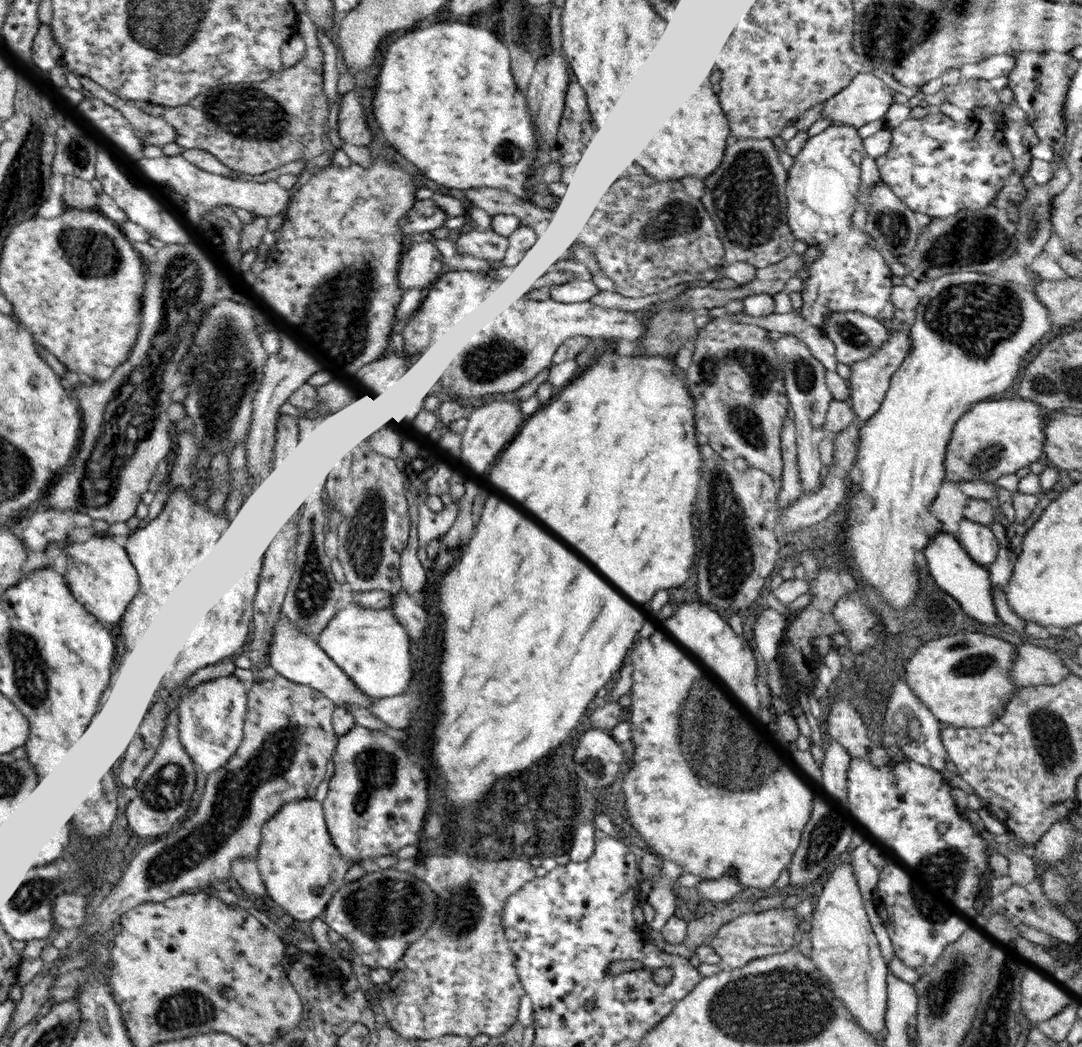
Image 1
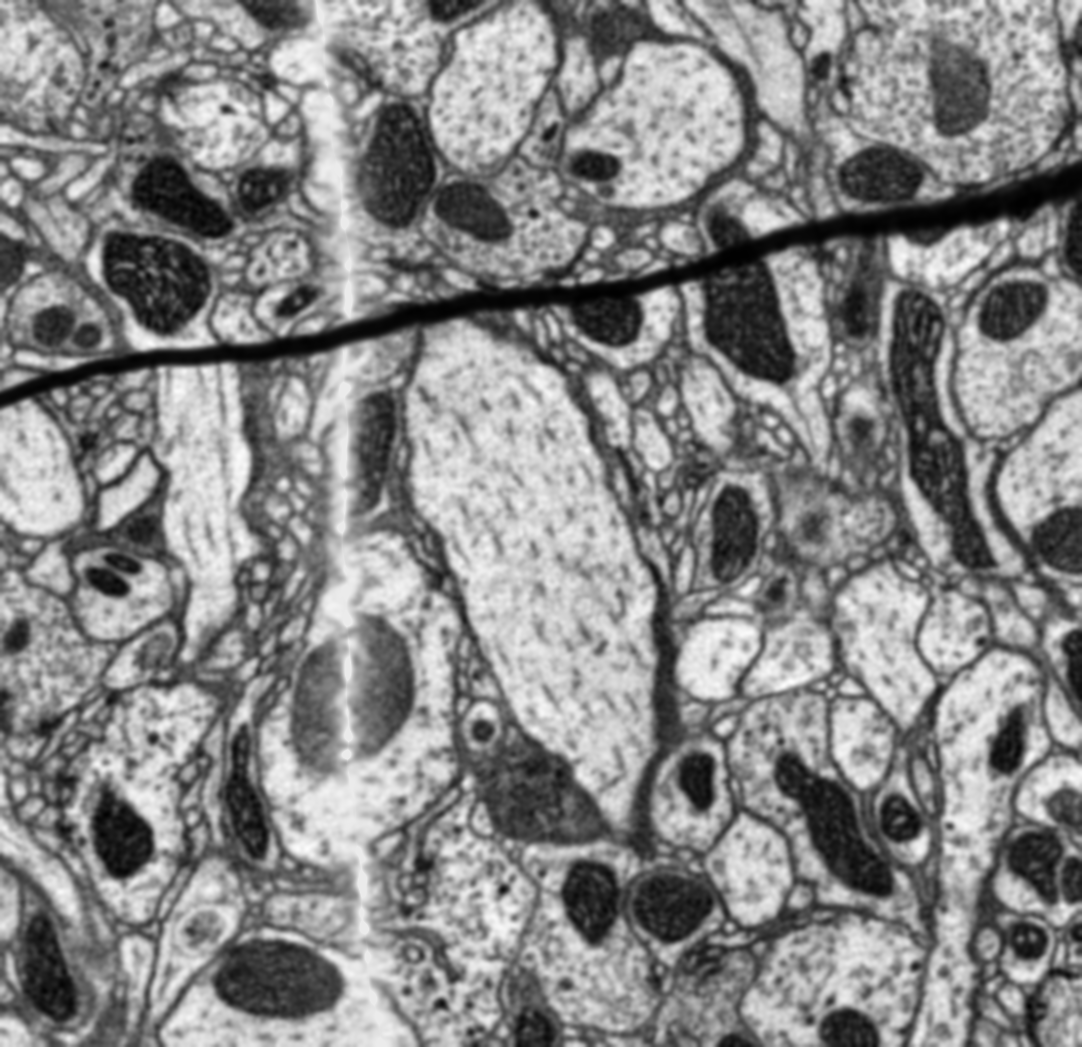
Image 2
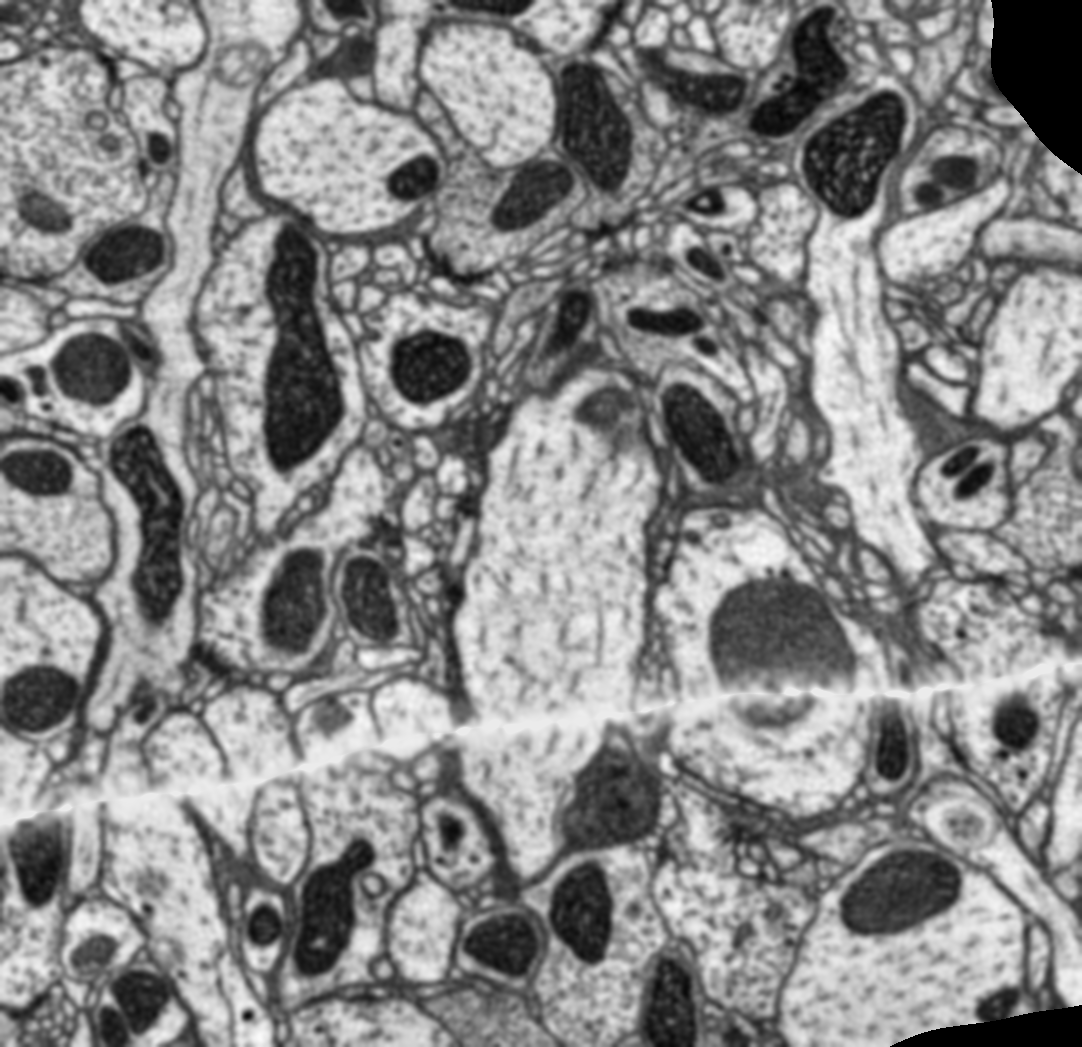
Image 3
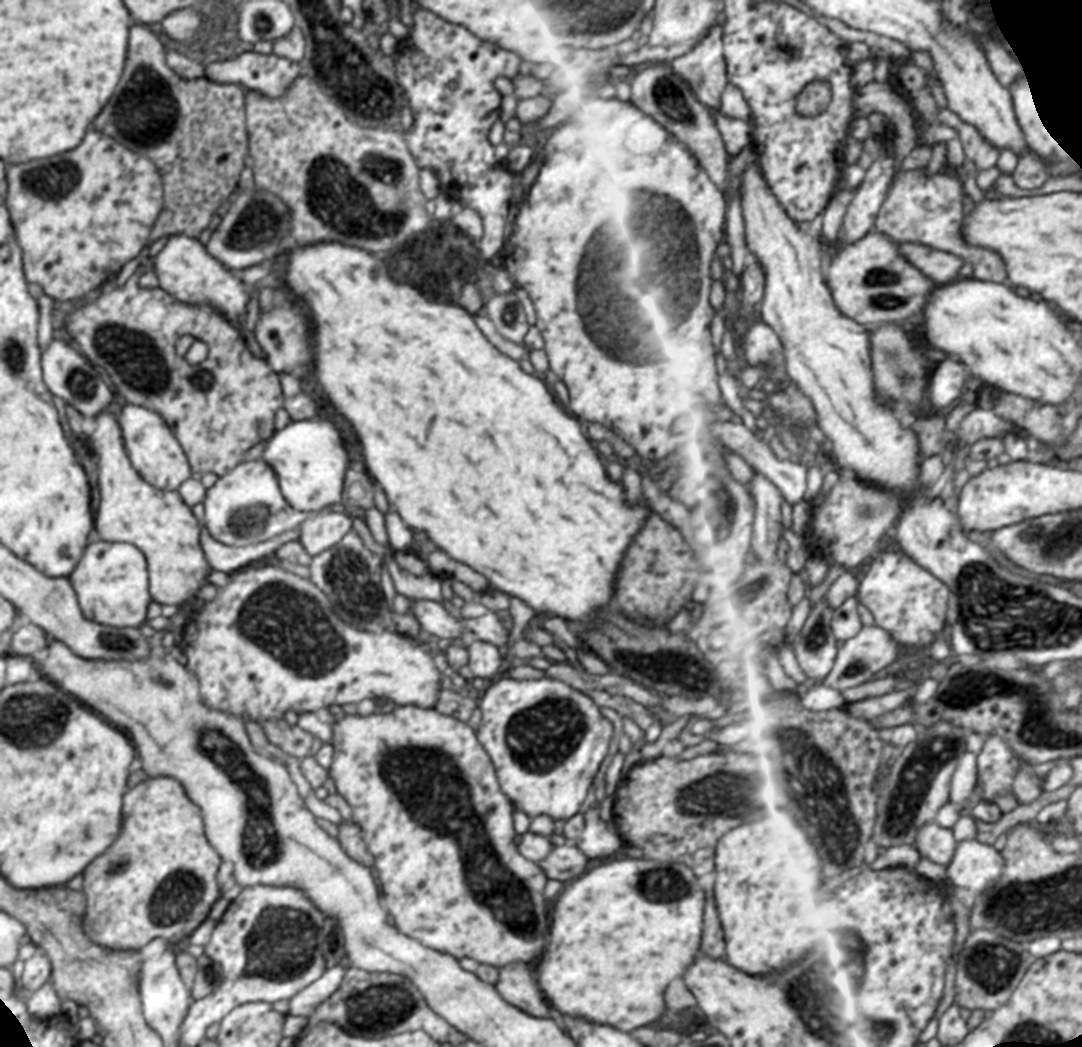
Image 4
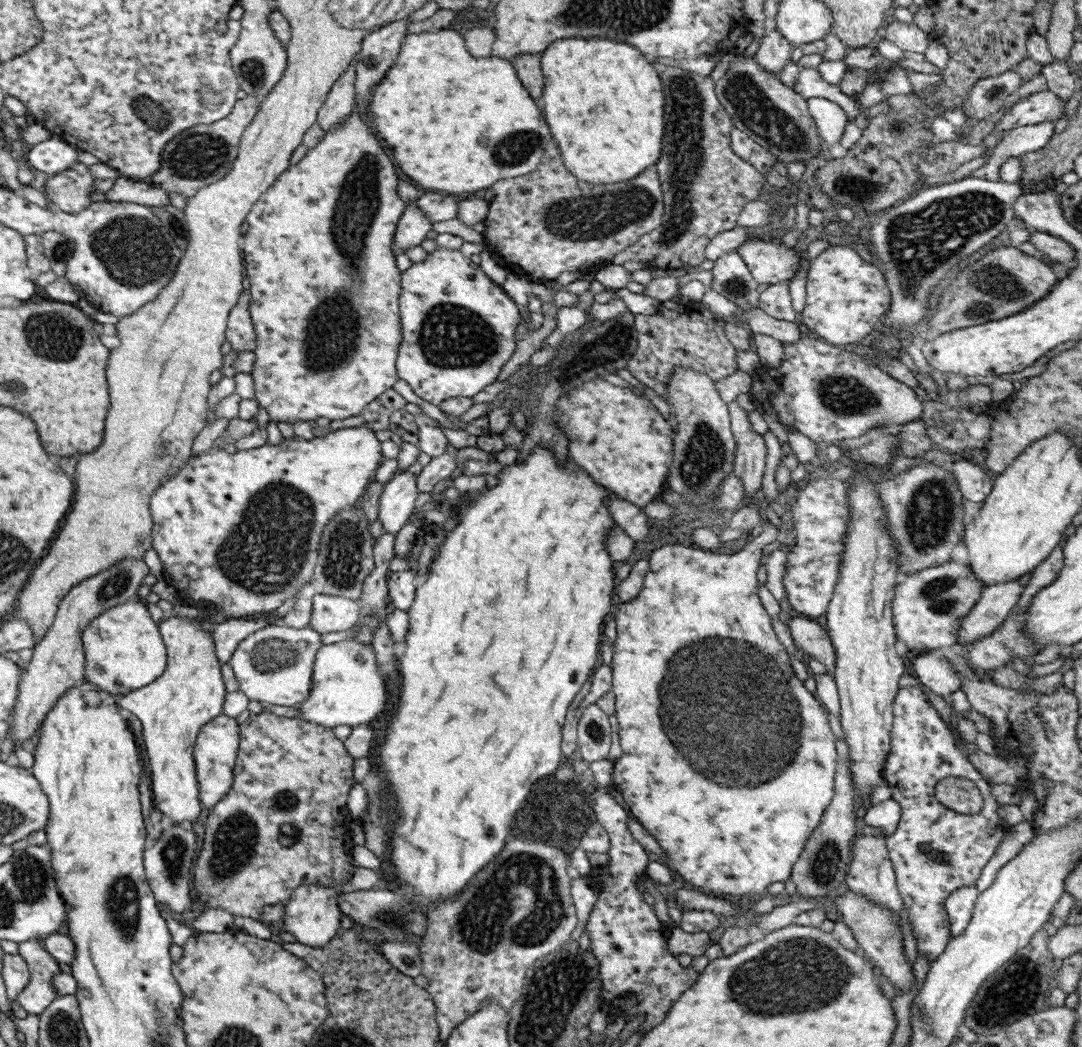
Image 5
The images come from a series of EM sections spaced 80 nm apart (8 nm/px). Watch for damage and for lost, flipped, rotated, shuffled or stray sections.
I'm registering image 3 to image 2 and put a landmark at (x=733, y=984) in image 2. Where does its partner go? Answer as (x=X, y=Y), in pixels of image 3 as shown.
(x=469, y=1032)

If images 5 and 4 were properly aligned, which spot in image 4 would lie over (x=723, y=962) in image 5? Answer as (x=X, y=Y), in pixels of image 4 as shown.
(x=541, y=55)

